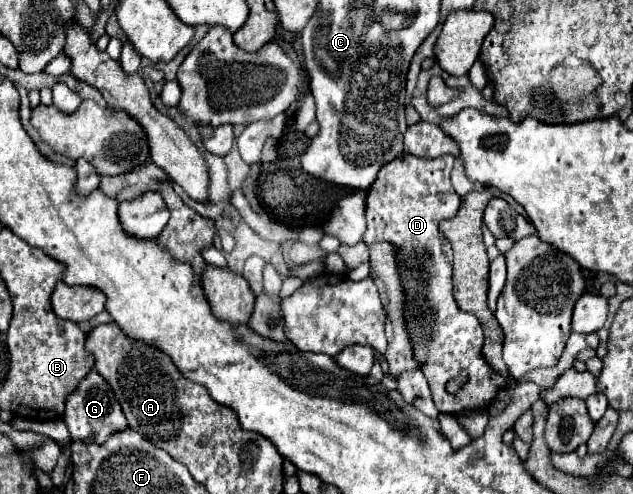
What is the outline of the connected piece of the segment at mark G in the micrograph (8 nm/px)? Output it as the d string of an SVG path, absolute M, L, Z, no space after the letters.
M92 370L78 384L78 390L68 396L64 422L68 426L68 432L70 432L72 440L80 440L84 444L90 444L90 442L104 444L112 434L118 434L118 432L124 432L126 428L130 428L112 388L108 386L108 382L96 370Z

